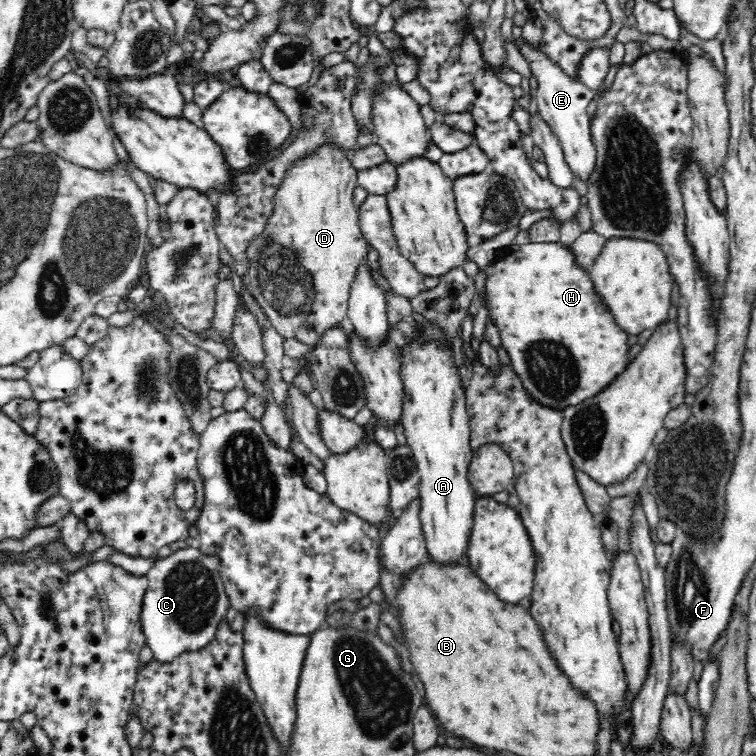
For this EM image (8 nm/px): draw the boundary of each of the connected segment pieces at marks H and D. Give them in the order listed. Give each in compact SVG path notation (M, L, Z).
M530 242L506 246L486 267L486 292L490 316L496 320L502 342L510 352L512 366L524 387L542 405L565 409L595 397L606 389L614 376L623 374L630 364L630 334L618 326L614 314L596 294L590 274L576 262L573 251L562 242Z
M320 146L314 156L298 160L276 192L274 214L268 220L268 228L248 250L251 268L245 284L250 293L284 338L295 338L310 349L331 329L347 325L349 294L356 270L362 264L369 264L368 244L360 228L359 210L353 202L357 170L350 166L349 156L335 146Z

